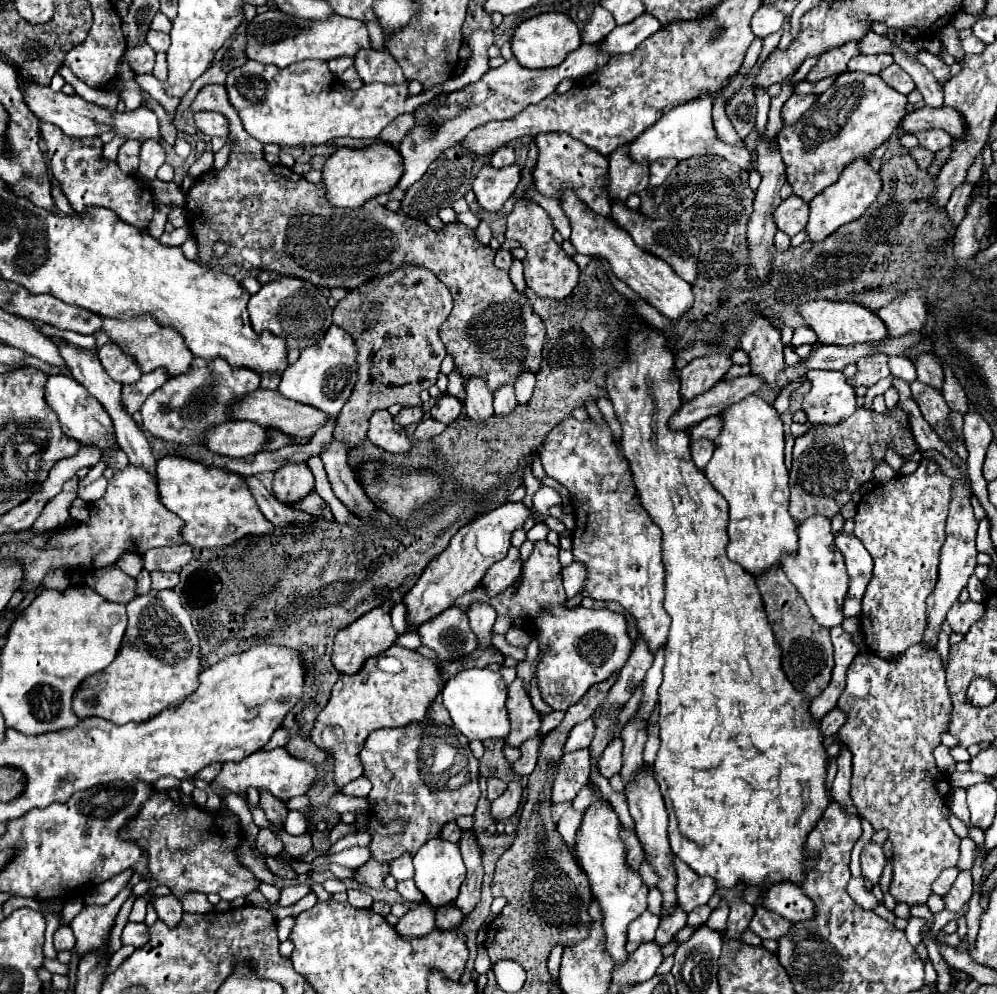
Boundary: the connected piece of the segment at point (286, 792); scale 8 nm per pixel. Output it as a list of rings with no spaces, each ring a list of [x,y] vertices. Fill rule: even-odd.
[[[274,748],[270,752],[258,750],[258,752],[242,758],[240,762],[222,764],[220,774],[210,782],[210,790],[216,796],[224,798],[226,792],[242,794],[242,792],[246,792],[252,786],[256,790],[268,790],[274,798],[288,800],[292,796],[306,794],[306,790],[310,788],[314,776],[316,776],[316,770],[314,770],[314,766],[310,762],[304,762],[304,760],[298,760],[298,758],[290,756],[284,748]]]

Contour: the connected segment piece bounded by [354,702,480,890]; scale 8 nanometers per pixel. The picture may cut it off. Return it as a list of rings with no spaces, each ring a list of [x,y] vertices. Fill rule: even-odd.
[[[434,702],[428,710],[428,718],[424,722],[416,722],[412,726],[400,728],[383,728],[375,730],[368,736],[364,750],[360,750],[360,762],[364,766],[364,776],[372,782],[372,790],[368,798],[376,802],[376,810],[372,810],[374,818],[388,826],[394,820],[402,822],[404,832],[398,836],[376,836],[370,842],[370,860],[362,864],[354,880],[360,886],[380,890],[384,886],[386,876],[390,874],[390,862],[396,860],[402,854],[414,856],[420,846],[436,838],[442,830],[442,826],[450,820],[456,820],[458,816],[472,816],[476,810],[476,802],[480,798],[480,786],[478,786],[478,760],[474,758],[472,750],[468,748],[468,740],[454,730],[452,726],[436,724],[434,722]],[[442,738],[452,738],[454,746],[460,748],[466,762],[464,766],[448,766],[444,770],[434,770],[434,754],[436,744]]]

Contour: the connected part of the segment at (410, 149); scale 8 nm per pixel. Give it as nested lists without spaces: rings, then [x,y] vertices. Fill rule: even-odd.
[[[580,44],[580,48],[574,50],[572,54],[568,54],[568,58],[560,66],[556,66],[556,68],[532,70],[532,68],[520,66],[512,58],[506,64],[502,64],[500,68],[488,70],[478,82],[468,84],[466,88],[452,92],[448,96],[448,104],[444,104],[444,106],[426,104],[424,108],[418,108],[414,112],[416,114],[414,128],[406,134],[406,138],[398,146],[398,150],[400,150],[402,158],[404,158],[404,168],[406,168],[404,176],[398,182],[398,188],[402,192],[406,192],[412,184],[416,184],[424,176],[428,166],[442,154],[442,150],[446,150],[454,142],[466,138],[466,134],[472,128],[482,126],[488,120],[508,120],[508,118],[514,118],[526,106],[538,104],[540,100],[550,96],[562,80],[566,80],[566,78],[576,80],[576,78],[588,76],[594,70],[602,68],[608,60],[610,60],[610,56],[608,54],[600,54],[596,50],[596,44]]]

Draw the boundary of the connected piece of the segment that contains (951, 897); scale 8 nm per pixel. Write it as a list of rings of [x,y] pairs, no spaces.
[[[962,870],[956,878],[956,882],[952,884],[950,892],[944,896],[944,904],[946,904],[946,910],[950,912],[960,912],[962,906],[968,902],[972,894],[972,876],[968,870]]]

